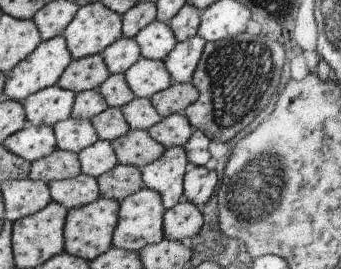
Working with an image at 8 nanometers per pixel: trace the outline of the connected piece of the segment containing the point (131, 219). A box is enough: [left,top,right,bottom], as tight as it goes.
[110,186,164,253]

